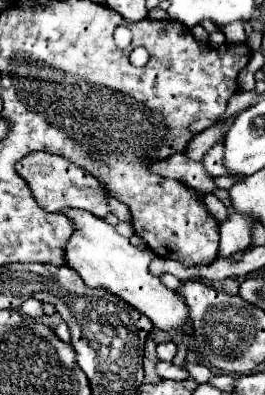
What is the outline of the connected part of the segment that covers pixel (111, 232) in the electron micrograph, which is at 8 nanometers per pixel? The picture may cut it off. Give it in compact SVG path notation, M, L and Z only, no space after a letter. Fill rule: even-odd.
M60 210L60 214L68 216L68 220L74 224L74 234L64 246L64 260L72 270L80 274L86 286L110 290L140 310L144 316L148 316L156 328L182 332L182 326L190 322L188 308L176 292L168 290L160 278L148 272L150 260L156 258L152 250L140 250L132 246L128 238L116 234L114 226L106 224L94 214L88 214L86 210Z

